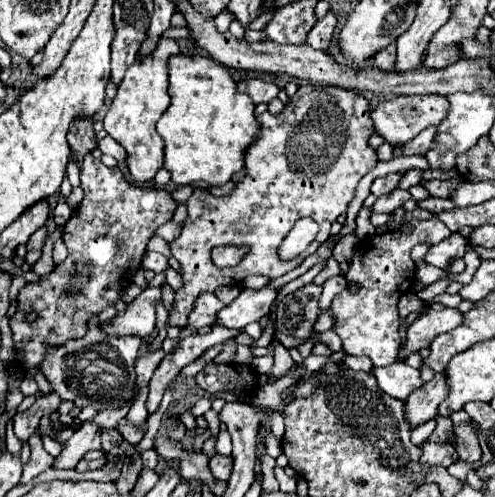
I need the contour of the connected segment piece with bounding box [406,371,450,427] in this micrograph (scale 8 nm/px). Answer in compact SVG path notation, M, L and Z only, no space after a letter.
M446 371L434 375L432 381L418 387L410 397L406 399L406 417L410 421L410 427L416 427L420 423L426 423L434 419L438 405L446 399Z

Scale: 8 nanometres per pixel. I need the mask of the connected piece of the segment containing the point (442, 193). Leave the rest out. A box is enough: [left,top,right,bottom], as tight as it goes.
[424,177,462,199]

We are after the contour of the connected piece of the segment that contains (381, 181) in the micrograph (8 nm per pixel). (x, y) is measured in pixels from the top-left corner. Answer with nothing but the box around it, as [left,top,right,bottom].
[372,173,404,197]

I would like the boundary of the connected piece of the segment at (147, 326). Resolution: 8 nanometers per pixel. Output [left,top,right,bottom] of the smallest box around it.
[102,287,162,337]

